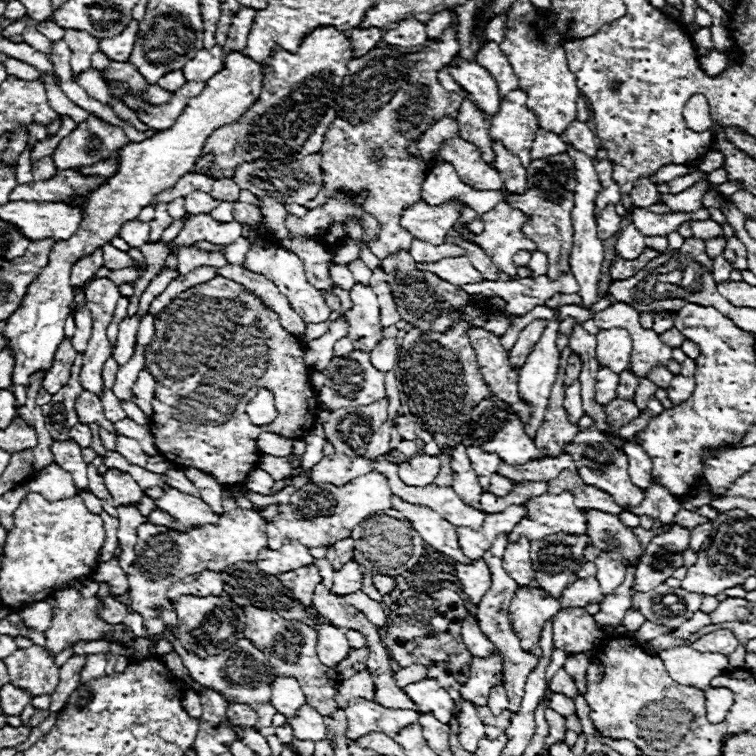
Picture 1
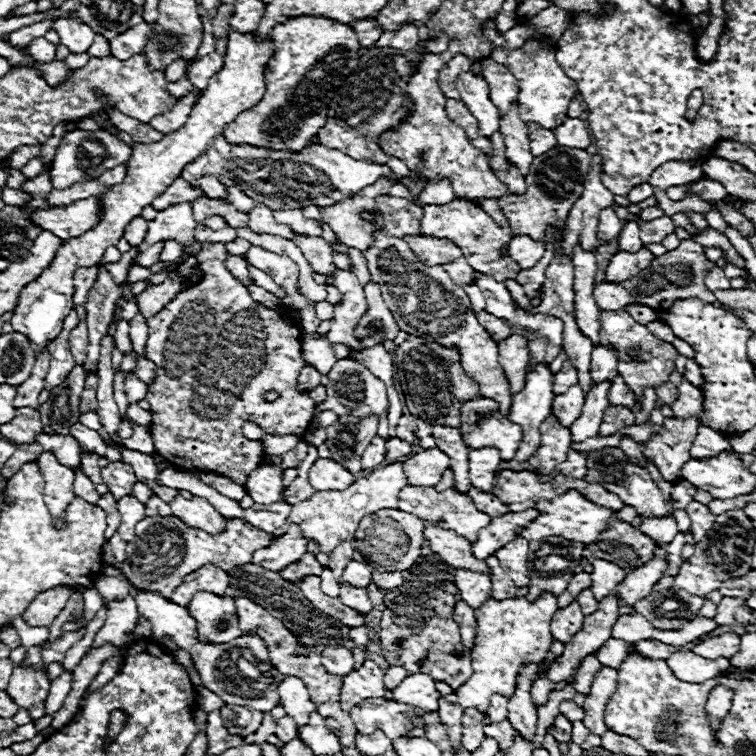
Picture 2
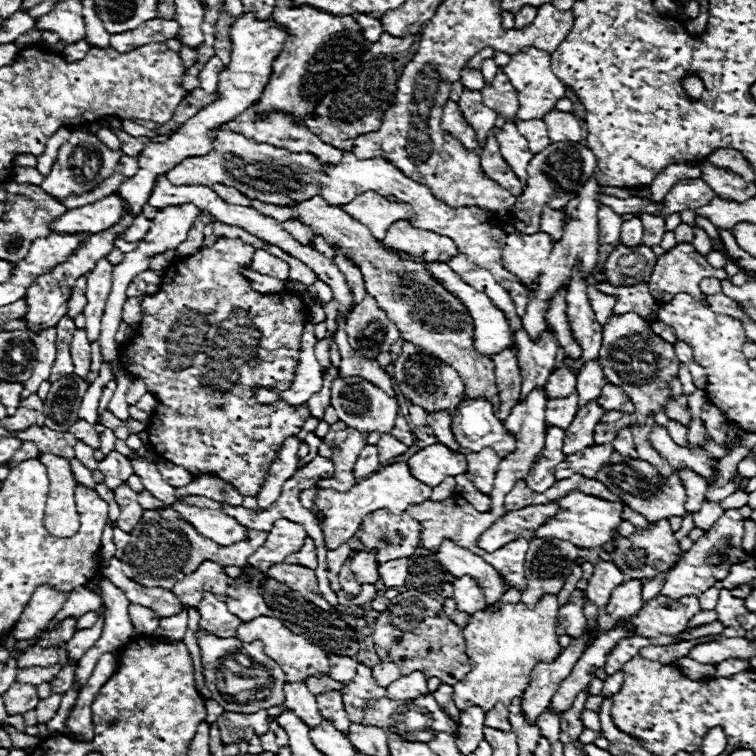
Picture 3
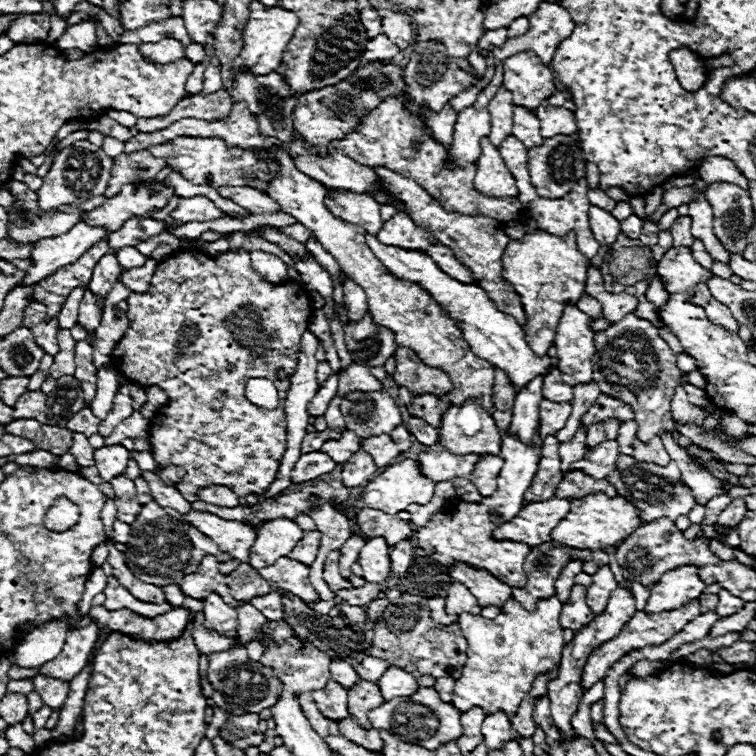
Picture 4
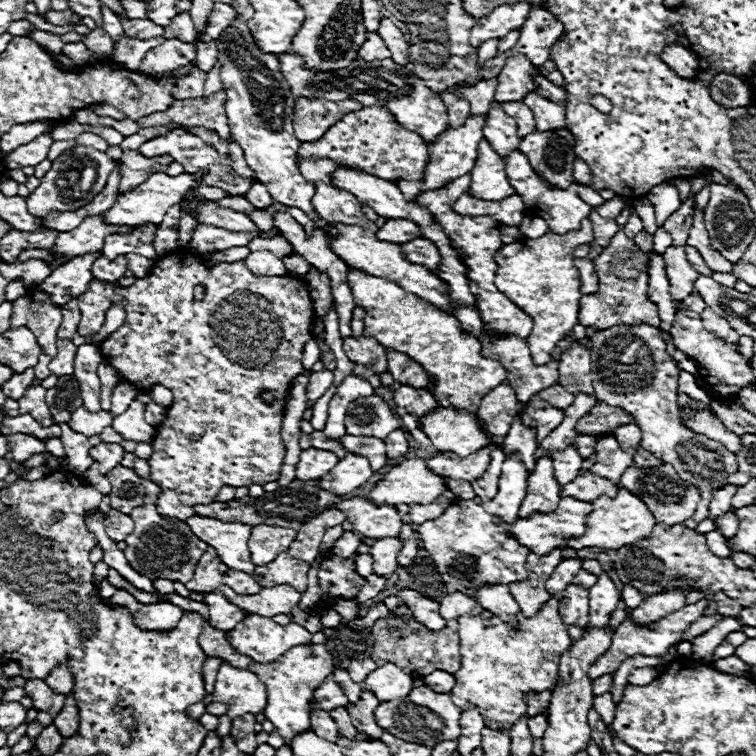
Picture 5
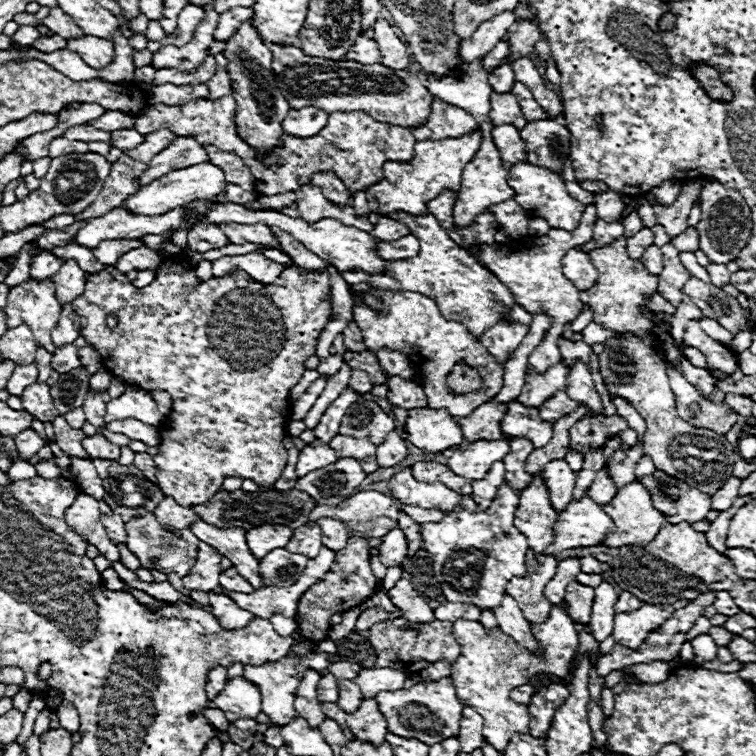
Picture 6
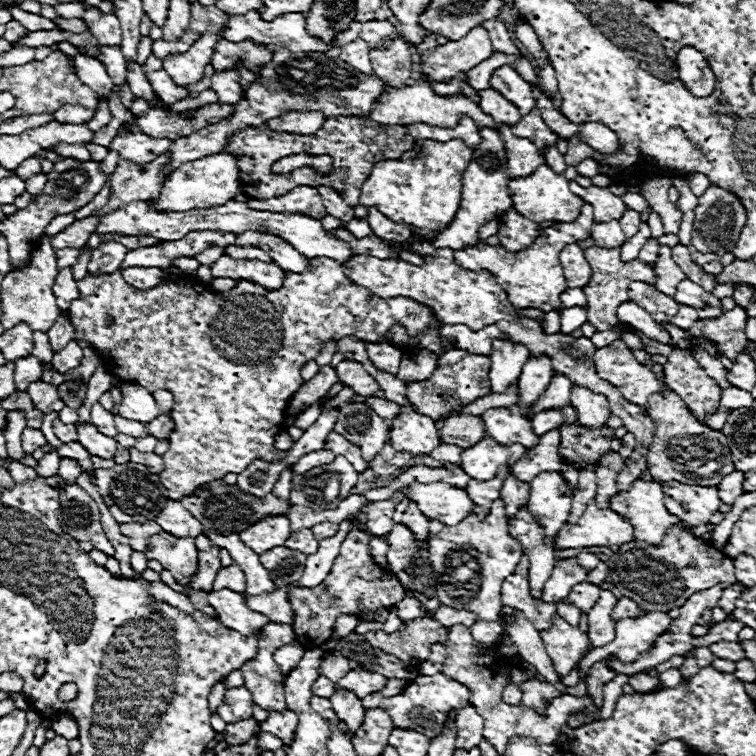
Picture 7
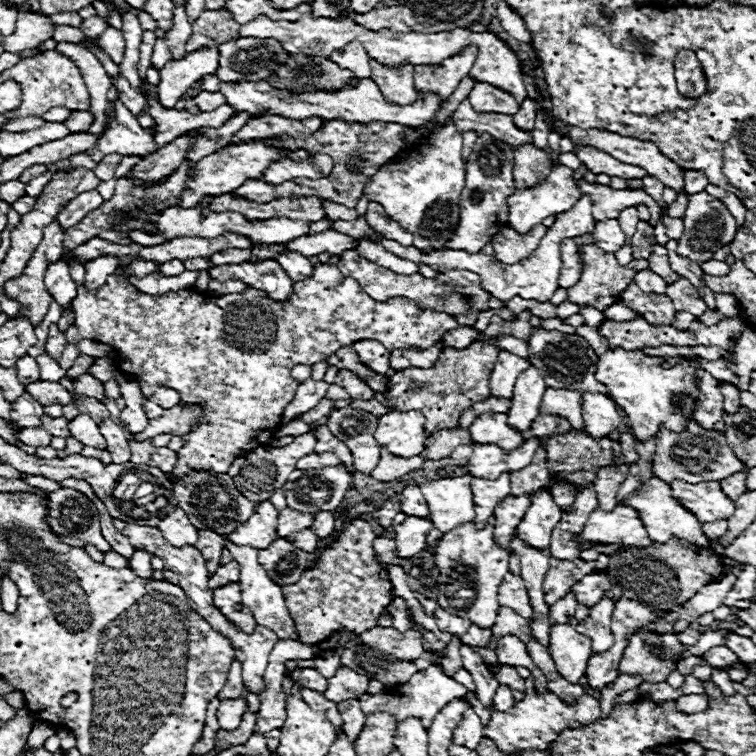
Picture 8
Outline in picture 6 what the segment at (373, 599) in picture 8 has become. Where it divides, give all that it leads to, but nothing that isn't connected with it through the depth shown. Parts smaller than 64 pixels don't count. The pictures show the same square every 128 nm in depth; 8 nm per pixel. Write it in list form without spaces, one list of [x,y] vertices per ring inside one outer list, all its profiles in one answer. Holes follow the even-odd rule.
[[[352,536],[348,540],[346,548],[342,548],[342,552],[336,552],[334,566],[326,574],[326,580],[314,584],[314,588],[308,588],[302,594],[302,600],[298,602],[298,616],[296,616],[298,630],[302,632],[302,636],[306,636],[308,642],[320,644],[322,640],[328,638],[330,618],[336,612],[346,612],[354,606],[360,606],[362,602],[366,602],[378,590],[380,590],[380,584],[376,582],[376,576],[370,570],[368,540],[362,538],[362,536]],[[404,578],[396,582],[396,586],[388,592],[394,606],[398,606],[406,620],[410,622],[432,622],[434,610],[418,596],[418,592],[412,588],[412,584]]]

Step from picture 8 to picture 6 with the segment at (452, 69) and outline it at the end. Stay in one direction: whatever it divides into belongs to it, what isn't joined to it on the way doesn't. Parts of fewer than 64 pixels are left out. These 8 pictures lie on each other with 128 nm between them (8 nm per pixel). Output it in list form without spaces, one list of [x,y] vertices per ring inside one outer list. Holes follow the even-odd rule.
[[[502,12],[486,20],[486,24],[480,24],[478,30],[468,40],[460,42],[458,46],[460,64],[470,64],[478,58],[484,58],[494,48],[494,44],[500,42],[504,32],[510,30],[510,26],[514,26],[514,22],[516,22],[514,12]]]

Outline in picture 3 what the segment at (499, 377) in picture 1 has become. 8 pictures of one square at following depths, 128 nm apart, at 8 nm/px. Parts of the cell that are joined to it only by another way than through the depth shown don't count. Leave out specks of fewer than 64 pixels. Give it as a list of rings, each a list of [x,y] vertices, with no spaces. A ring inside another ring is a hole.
[[[312,196],[302,204],[290,204],[290,208],[296,210],[300,222],[310,226],[314,234],[322,236],[334,250],[342,250],[346,256],[350,256],[350,260],[354,260],[354,264],[360,266],[366,280],[366,292],[378,300],[378,306],[400,330],[402,340],[412,342],[438,360],[446,360],[446,364],[450,364],[464,380],[466,398],[482,396],[492,402],[494,410],[498,410],[500,398],[496,390],[494,362],[492,358],[476,352],[472,344],[472,318],[456,296],[436,284],[422,264],[400,260],[396,254],[388,252],[364,224],[350,218],[340,208],[326,204],[322,196]]]

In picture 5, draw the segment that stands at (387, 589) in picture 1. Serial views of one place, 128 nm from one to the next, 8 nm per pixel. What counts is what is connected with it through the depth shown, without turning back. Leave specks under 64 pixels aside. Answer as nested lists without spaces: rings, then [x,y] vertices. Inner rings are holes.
[[[408,522],[402,524],[400,540],[402,540],[402,552],[398,556],[398,564],[408,566],[416,558],[416,552],[418,552],[418,538],[416,538],[416,532],[412,530],[412,524]]]

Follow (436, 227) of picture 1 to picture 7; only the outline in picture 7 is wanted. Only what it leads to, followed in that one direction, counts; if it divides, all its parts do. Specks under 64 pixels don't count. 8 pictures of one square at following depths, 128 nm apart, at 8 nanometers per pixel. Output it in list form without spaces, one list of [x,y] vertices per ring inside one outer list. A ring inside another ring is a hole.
[[[310,186],[294,188],[286,196],[278,196],[278,198],[270,198],[270,200],[248,200],[246,204],[248,204],[248,208],[254,208],[254,210],[304,214],[304,216],[310,216],[316,220],[322,220],[326,216],[318,190],[310,188]]]

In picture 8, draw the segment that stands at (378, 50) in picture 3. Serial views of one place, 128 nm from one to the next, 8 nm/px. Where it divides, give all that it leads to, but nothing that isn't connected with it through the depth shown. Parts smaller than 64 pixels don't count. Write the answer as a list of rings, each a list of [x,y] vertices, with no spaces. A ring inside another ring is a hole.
[[[358,42],[346,44],[346,48],[332,52],[330,60],[334,60],[334,64],[338,64],[340,68],[354,72],[354,76],[358,76],[358,78],[370,78],[370,64],[368,64],[370,56]]]

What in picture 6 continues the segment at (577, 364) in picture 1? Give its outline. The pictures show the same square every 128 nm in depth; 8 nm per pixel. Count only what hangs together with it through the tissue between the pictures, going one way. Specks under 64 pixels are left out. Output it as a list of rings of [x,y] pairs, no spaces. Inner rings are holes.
[[[558,392],[556,396],[552,396],[546,404],[542,404],[540,408],[540,416],[546,422],[556,422],[562,416],[574,412],[578,408],[578,402],[574,402],[572,398],[566,396],[566,392]]]

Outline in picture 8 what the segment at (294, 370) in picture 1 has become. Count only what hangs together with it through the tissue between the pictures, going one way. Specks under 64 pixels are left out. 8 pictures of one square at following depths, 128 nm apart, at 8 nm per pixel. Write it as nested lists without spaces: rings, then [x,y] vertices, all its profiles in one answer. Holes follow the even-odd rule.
[[[316,264],[314,266],[314,276],[308,278],[308,280],[302,280],[302,282],[294,282],[294,292],[292,292],[290,300],[280,302],[280,304],[278,302],[270,302],[270,298],[266,296],[266,292],[258,292],[254,288],[246,288],[240,294],[226,294],[226,296],[206,296],[206,294],[200,294],[200,292],[196,292],[192,288],[190,290],[168,292],[164,296],[150,296],[150,294],[144,294],[144,292],[136,290],[136,286],[132,286],[124,276],[114,274],[98,290],[86,290],[84,286],[78,286],[78,296],[72,302],[72,310],[76,314],[76,322],[74,322],[74,326],[68,328],[66,340],[72,342],[72,344],[78,344],[82,338],[90,338],[90,340],[96,340],[96,342],[102,342],[102,344],[110,344],[112,348],[116,348],[118,350],[118,356],[114,360],[116,366],[124,374],[130,374],[130,376],[134,376],[140,382],[140,388],[142,388],[144,396],[152,396],[156,392],[156,388],[166,386],[166,388],[174,388],[174,390],[180,392],[180,398],[182,398],[180,404],[206,404],[206,418],[204,418],[204,422],[194,432],[182,436],[186,440],[186,444],[178,450],[178,462],[176,462],[176,466],[172,470],[174,476],[184,476],[190,470],[200,470],[200,468],[224,474],[224,472],[228,472],[228,468],[230,468],[230,464],[232,464],[232,460],[236,456],[242,456],[242,454],[246,454],[246,452],[250,452],[250,450],[254,450],[258,446],[270,444],[272,436],[274,436],[274,428],[280,426],[282,412],[292,402],[292,398],[296,394],[296,388],[298,388],[298,382],[290,376],[290,370],[296,364],[316,364],[316,362],[326,360],[328,356],[332,356],[338,348],[342,348],[346,344],[352,344],[352,342],[358,342],[358,340],[378,340],[380,344],[384,344],[384,348],[390,348],[390,352],[394,352],[394,350],[410,350],[410,348],[412,350],[428,350],[448,330],[460,326],[458,322],[454,322],[452,316],[446,316],[446,314],[440,314],[440,312],[422,310],[412,300],[388,300],[386,304],[378,304],[370,296],[366,296],[366,292],[362,292],[360,284],[354,278],[342,276],[342,272],[338,270],[338,266],[334,266],[334,264]]]

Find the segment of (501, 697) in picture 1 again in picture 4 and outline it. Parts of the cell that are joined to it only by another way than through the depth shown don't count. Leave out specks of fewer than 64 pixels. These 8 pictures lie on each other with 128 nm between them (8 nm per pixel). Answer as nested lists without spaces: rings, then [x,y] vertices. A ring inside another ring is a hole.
[[[496,712],[486,716],[482,724],[482,734],[484,734],[484,744],[488,750],[498,750],[506,740],[512,740],[510,734],[510,720],[504,712]]]

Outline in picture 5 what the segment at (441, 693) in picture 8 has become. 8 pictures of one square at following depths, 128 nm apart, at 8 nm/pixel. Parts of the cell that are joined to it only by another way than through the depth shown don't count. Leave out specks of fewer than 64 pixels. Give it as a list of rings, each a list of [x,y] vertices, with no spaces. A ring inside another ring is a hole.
[[[418,686],[418,688],[412,688],[410,694],[402,700],[382,702],[376,708],[374,718],[386,732],[390,732],[396,738],[402,738],[406,742],[426,744],[428,748],[434,748],[442,740],[456,740],[460,736],[460,722],[458,722],[460,714],[462,710],[456,704],[452,704],[450,692],[440,694],[440,692],[434,692],[430,686]],[[414,706],[424,706],[430,712],[414,712]]]

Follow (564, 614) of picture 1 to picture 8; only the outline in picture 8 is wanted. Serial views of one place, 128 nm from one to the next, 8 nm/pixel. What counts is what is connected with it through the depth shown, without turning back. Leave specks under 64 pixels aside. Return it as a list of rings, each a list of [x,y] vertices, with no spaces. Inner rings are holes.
[[[590,572],[586,574],[582,580],[578,580],[578,584],[572,586],[578,604],[586,604],[588,608],[592,604],[596,604],[600,598],[604,598],[606,590],[610,590],[610,578],[606,572]]]

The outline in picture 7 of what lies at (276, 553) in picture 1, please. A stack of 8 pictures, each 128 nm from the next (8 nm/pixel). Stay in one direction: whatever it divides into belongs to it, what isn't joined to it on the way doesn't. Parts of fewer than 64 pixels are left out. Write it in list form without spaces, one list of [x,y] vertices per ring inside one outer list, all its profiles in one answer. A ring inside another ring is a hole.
[[[266,516],[252,524],[250,528],[242,530],[240,534],[242,544],[252,548],[254,552],[262,554],[270,548],[282,546],[290,536],[290,522],[286,516]]]

